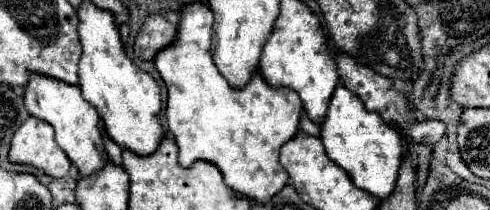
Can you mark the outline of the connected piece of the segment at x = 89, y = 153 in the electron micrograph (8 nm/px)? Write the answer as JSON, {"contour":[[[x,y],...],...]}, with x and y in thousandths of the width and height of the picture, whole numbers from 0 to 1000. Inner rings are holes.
{"contour":[[[61,352],[61,390],[49,429],[49,505],[61,552],[82,562],[110,610],[114,676],[135,724],[143,771],[159,800],[163,848],[188,838],[216,790],[220,762],[212,762],[212,743],[220,752],[220,733],[212,714],[212,667],[200,610],[200,533],[167,467],[159,410],[143,410],[82,352]]]}

